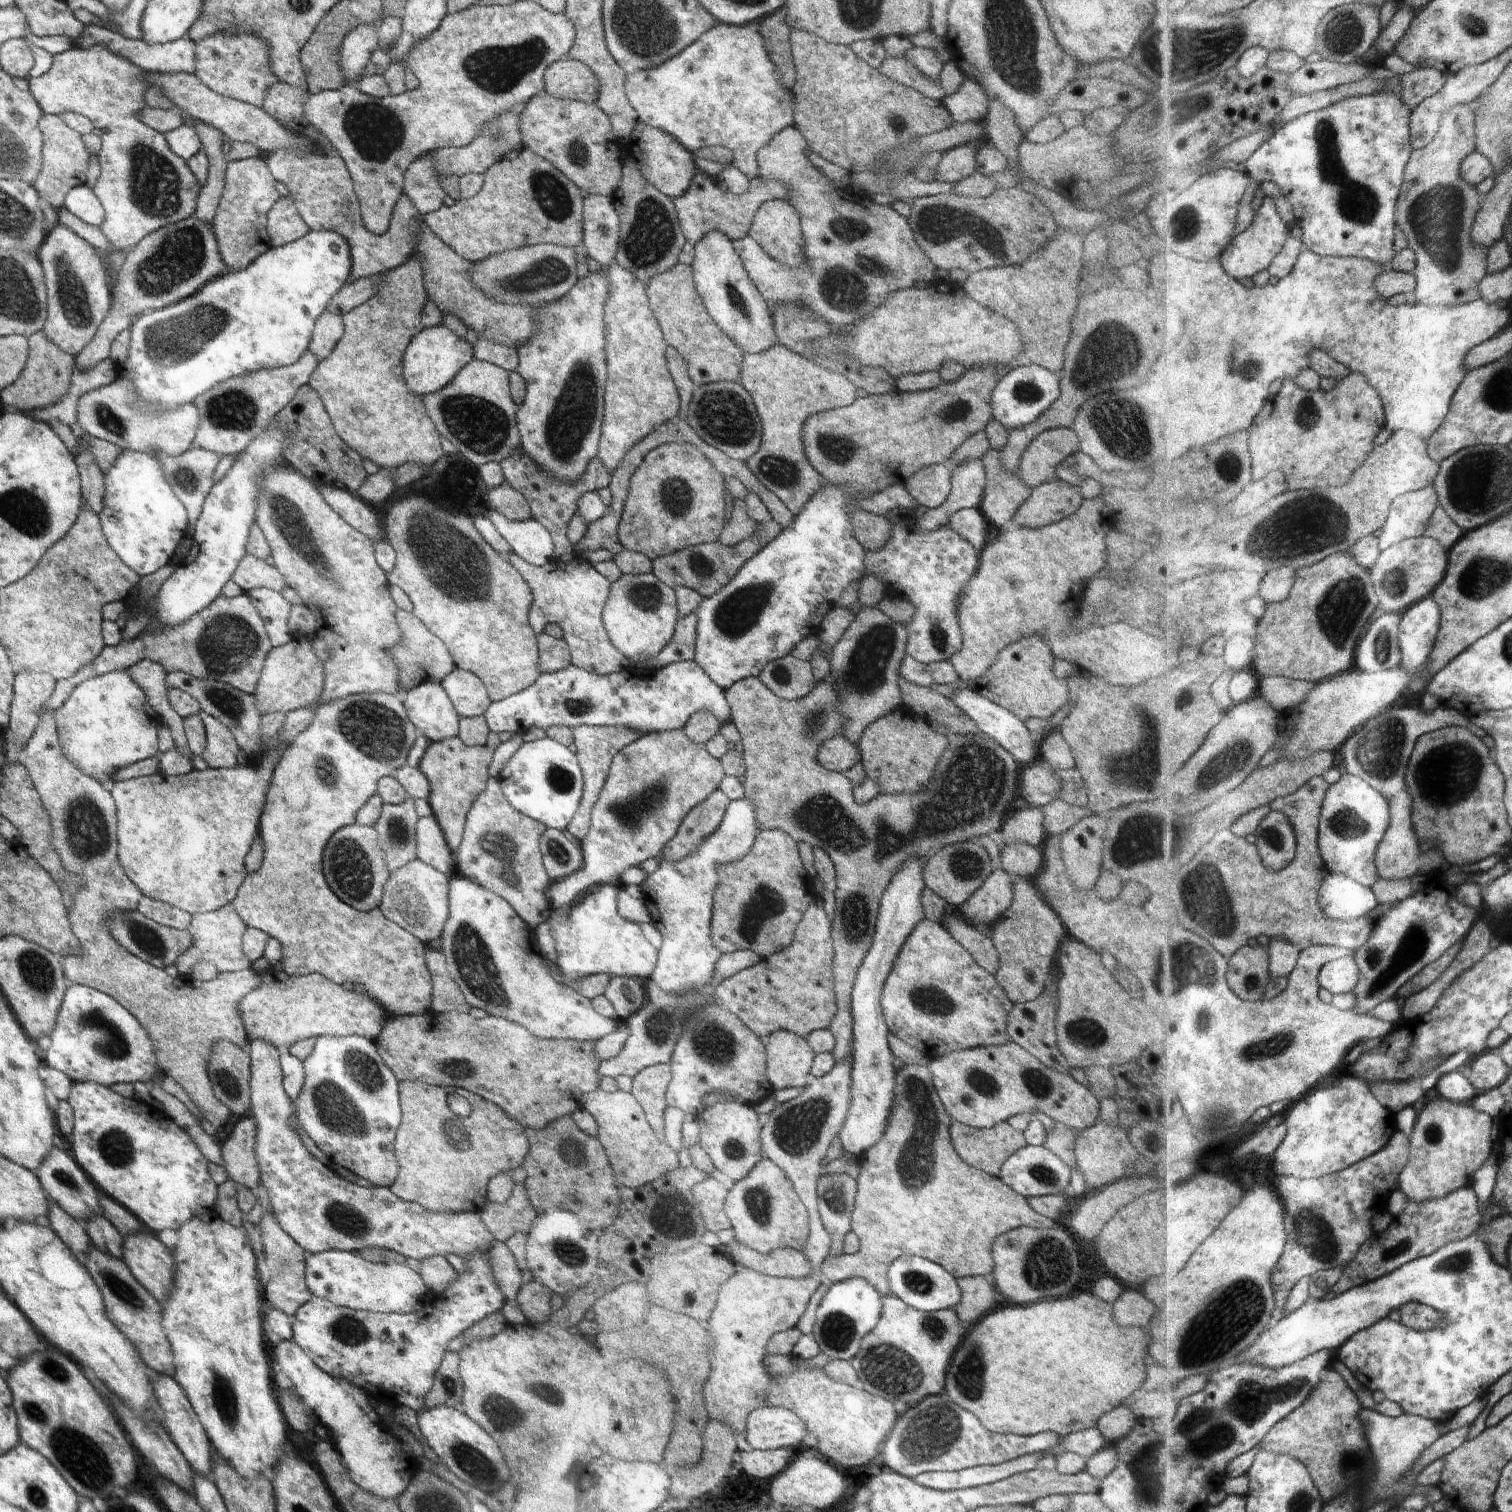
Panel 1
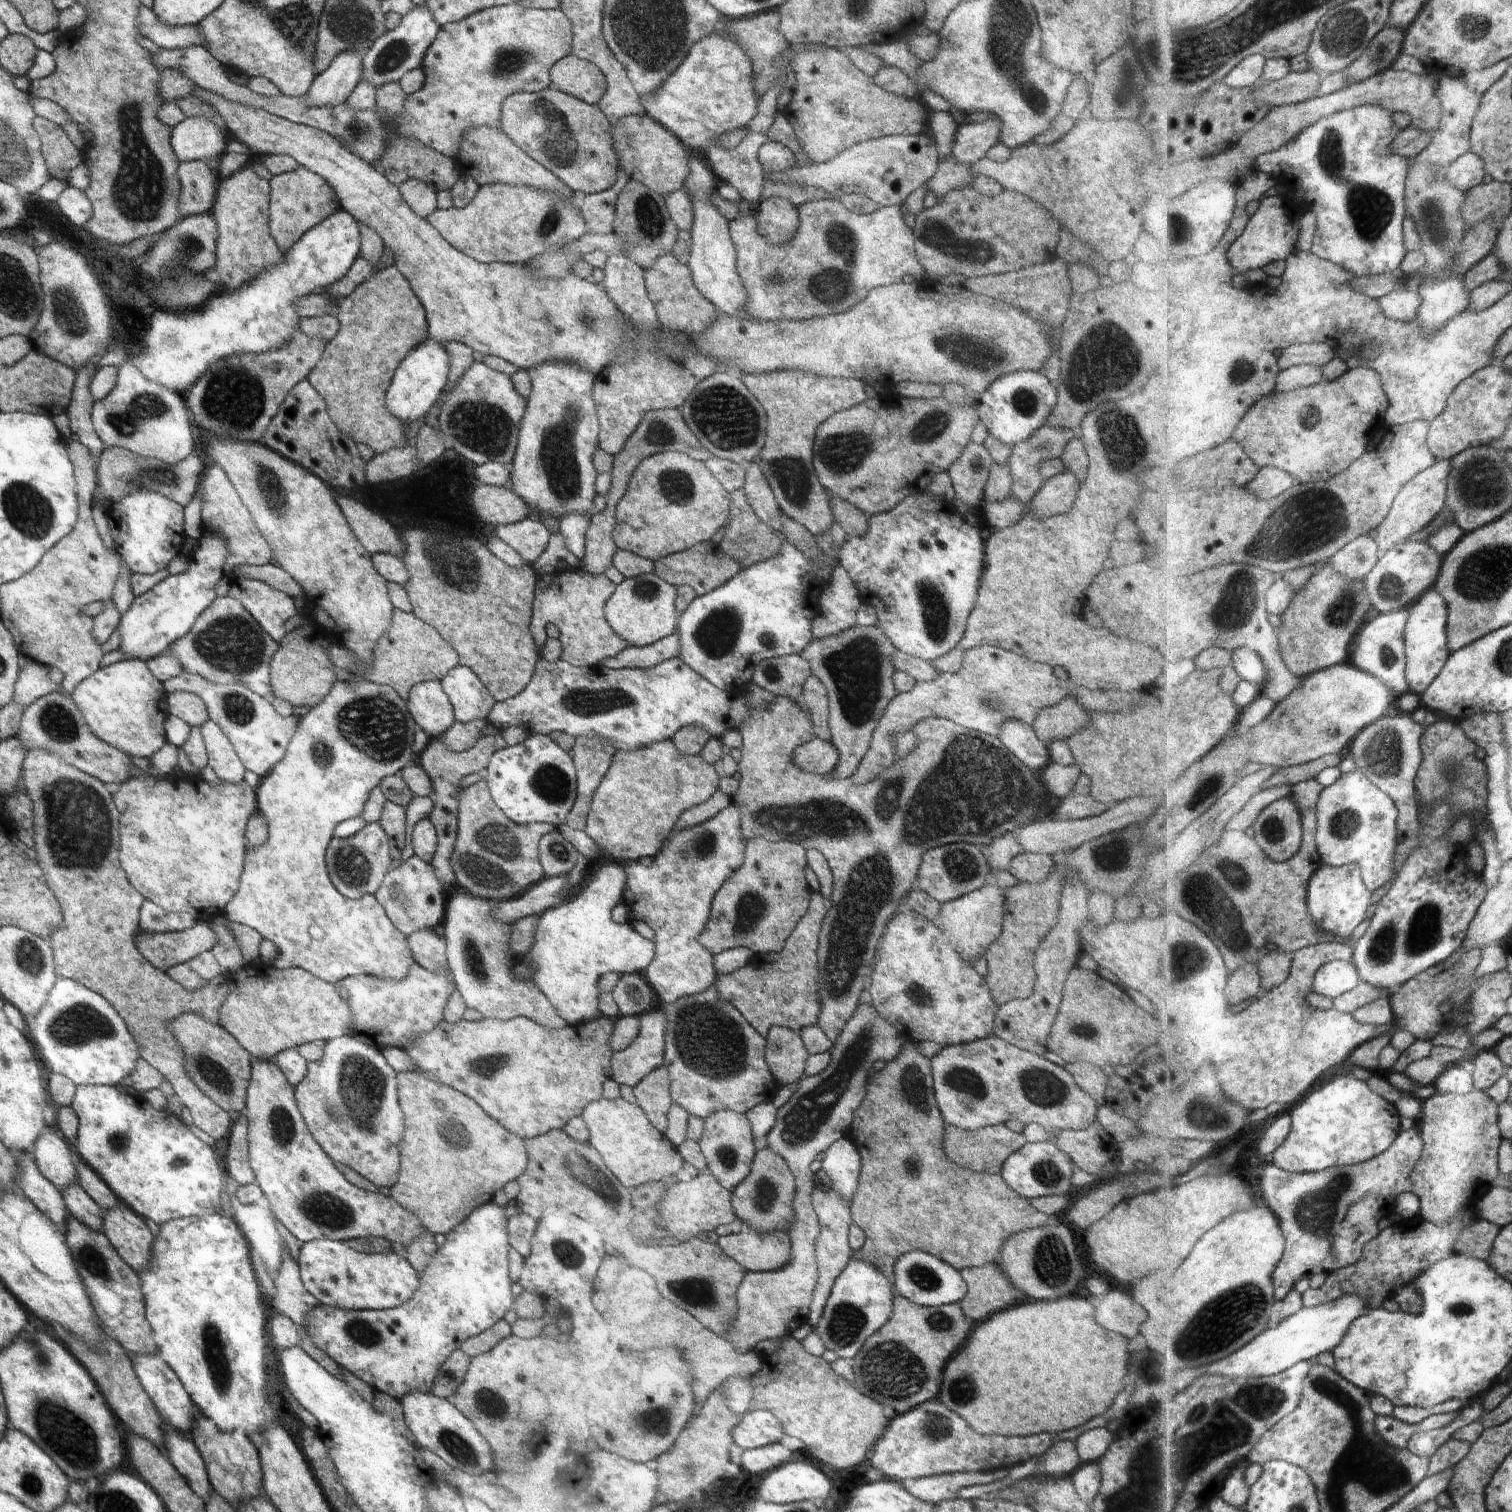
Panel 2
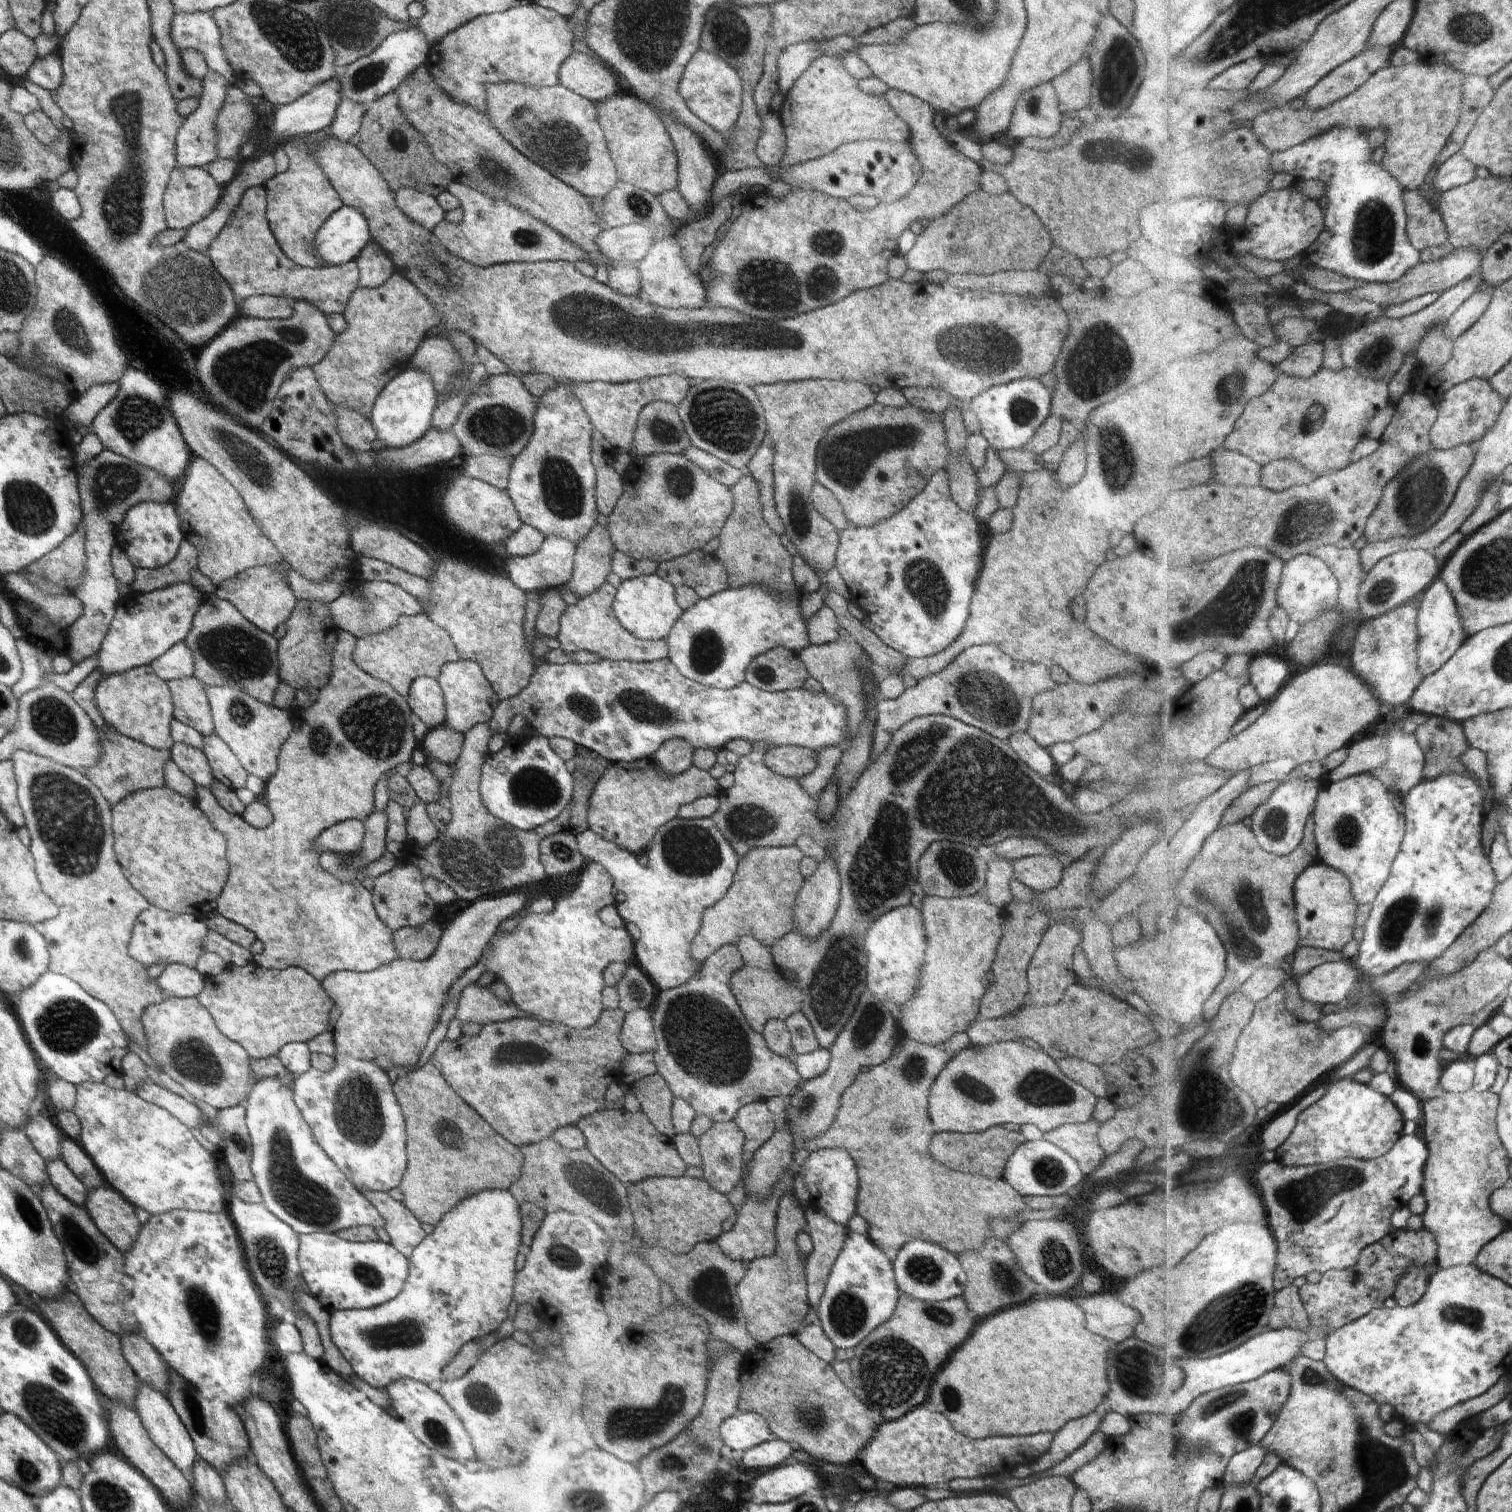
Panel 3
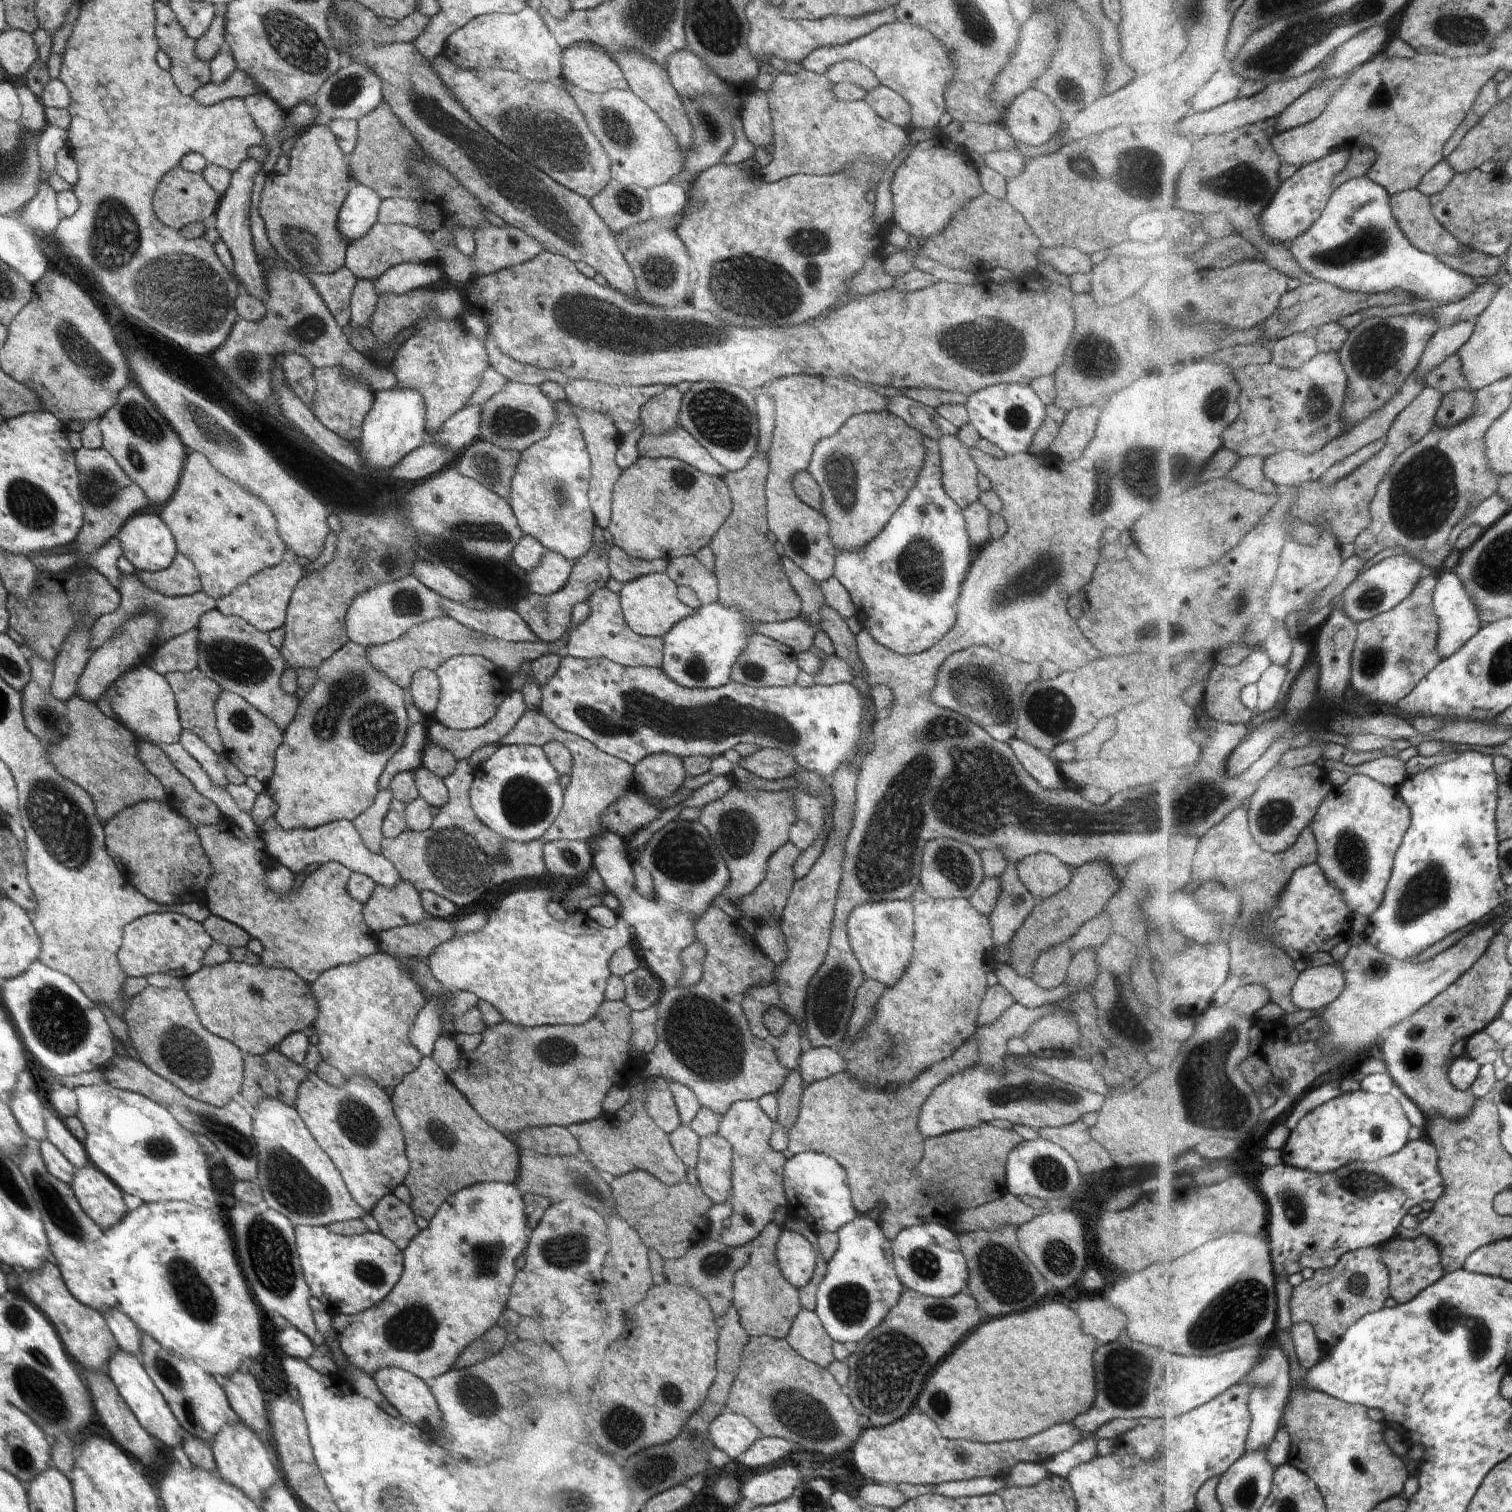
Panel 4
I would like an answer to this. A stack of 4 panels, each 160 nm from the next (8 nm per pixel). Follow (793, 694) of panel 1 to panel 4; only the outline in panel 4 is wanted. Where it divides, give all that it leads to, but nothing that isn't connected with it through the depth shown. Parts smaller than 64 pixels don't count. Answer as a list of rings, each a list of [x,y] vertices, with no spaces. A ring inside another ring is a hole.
[[[754,633],[748,639],[747,648],[732,667],[731,680],[758,688],[789,687],[796,684],[801,671],[797,655],[790,647],[760,633]]]

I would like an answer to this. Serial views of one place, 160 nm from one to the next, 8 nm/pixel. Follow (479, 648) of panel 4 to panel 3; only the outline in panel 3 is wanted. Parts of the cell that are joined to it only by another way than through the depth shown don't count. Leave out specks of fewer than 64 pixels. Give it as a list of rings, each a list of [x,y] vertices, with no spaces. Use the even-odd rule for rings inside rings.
[[[422,612],[402,615],[394,626],[357,639],[353,659],[360,670],[387,682],[400,696],[407,698],[409,686],[415,678],[435,679],[442,665],[458,660],[459,654],[448,632]]]

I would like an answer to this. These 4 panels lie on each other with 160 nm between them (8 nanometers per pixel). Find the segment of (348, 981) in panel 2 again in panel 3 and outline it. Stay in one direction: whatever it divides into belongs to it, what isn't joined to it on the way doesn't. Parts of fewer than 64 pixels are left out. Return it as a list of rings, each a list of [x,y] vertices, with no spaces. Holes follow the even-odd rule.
[[[508,893],[496,898],[478,899],[465,909],[443,930],[440,942],[432,956],[425,961],[400,958],[382,965],[373,971],[340,971],[329,974],[321,985],[340,1008],[340,1017],[332,1033],[336,1055],[352,1055],[354,1058],[376,1063],[387,1072],[390,1066],[409,1067],[417,1065],[420,1055],[428,1042],[430,1032],[436,1028],[442,1008],[447,1000],[450,987],[468,968],[478,964],[485,947],[494,937],[502,920],[514,917],[532,902],[528,893]]]

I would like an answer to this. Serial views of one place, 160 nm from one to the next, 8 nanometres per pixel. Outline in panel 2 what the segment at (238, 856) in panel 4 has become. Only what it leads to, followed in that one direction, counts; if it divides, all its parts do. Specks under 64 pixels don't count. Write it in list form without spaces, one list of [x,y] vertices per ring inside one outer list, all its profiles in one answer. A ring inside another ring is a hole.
[[[355,676],[352,680],[344,682],[340,682],[338,679],[333,684],[333,688],[325,700],[317,707],[310,709],[304,718],[300,718],[296,736],[292,737],[292,740],[288,743],[284,758],[260,780],[260,784],[256,789],[257,805],[258,811],[267,822],[268,838],[267,841],[256,850],[251,851],[247,848],[244,855],[243,873],[239,880],[239,889],[232,897],[232,900],[224,907],[222,914],[226,916],[230,922],[242,923],[243,925],[249,926],[256,930],[256,932],[259,932],[263,939],[272,941],[278,949],[277,957],[272,964],[272,966],[277,969],[286,970],[292,967],[300,967],[335,986],[338,986],[338,983],[343,981],[346,977],[358,975],[368,975],[369,977],[392,979],[394,981],[404,980],[408,976],[412,964],[415,963],[415,958],[410,950],[407,935],[395,928],[374,895],[365,894],[361,899],[355,901],[340,896],[340,892],[332,886],[332,882],[330,882],[330,878],[328,878],[325,855],[328,854],[327,848],[330,840],[332,840],[336,825],[348,819],[360,817],[369,794],[378,789],[384,777],[394,775],[398,770],[402,770],[404,767],[414,764],[412,743],[414,742],[414,733],[417,727],[415,720],[408,712],[407,701],[402,700],[393,688],[366,681],[361,676]],[[294,762],[306,762],[306,766],[304,766],[304,776],[302,776],[302,778],[308,778],[308,780],[300,780],[300,782],[296,780],[296,782],[294,782]]]

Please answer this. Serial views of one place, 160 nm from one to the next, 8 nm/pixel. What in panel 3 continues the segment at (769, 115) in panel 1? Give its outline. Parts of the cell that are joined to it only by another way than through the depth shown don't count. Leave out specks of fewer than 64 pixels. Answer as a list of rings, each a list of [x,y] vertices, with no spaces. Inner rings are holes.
[[[699,48],[685,66],[678,92],[686,106],[708,126],[718,131],[728,145],[731,137],[729,132],[736,124],[743,105],[743,86],[739,72],[726,59],[720,58],[720,55]]]

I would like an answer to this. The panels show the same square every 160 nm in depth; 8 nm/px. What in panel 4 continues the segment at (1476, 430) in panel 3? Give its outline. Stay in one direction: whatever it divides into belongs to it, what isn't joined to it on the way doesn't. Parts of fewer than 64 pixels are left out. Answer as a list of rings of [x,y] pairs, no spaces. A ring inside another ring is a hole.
[[[1458,389],[1445,395],[1443,405],[1437,414],[1437,424],[1445,429],[1455,429],[1470,421],[1477,412],[1479,400],[1477,391],[1472,389]]]

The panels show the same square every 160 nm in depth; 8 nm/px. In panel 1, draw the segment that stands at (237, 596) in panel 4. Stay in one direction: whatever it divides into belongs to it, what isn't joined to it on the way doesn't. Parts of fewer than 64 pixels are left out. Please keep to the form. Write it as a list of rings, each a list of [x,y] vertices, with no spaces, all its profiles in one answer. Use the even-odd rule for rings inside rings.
[[[266,587],[252,589],[244,593],[248,595],[263,618],[273,648],[288,644],[295,636],[288,624],[291,604],[278,591]]]

